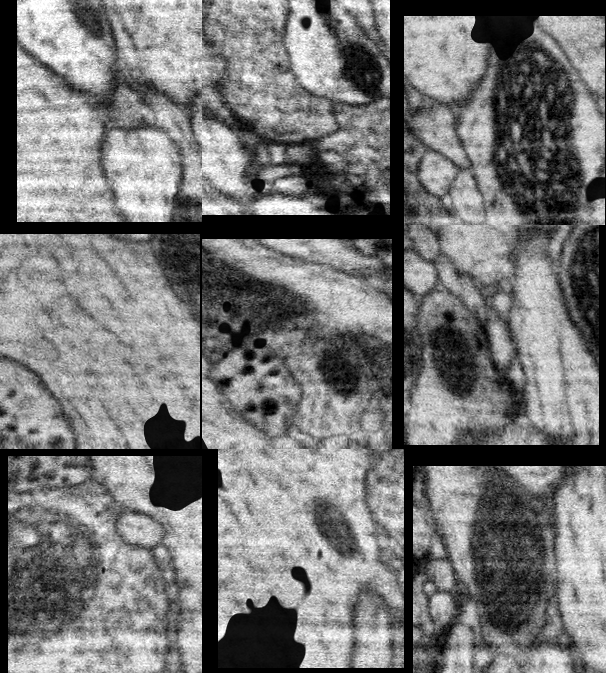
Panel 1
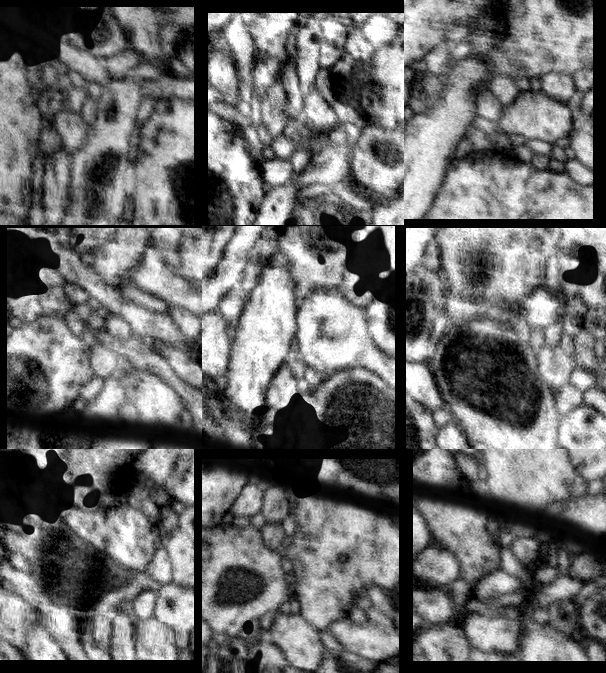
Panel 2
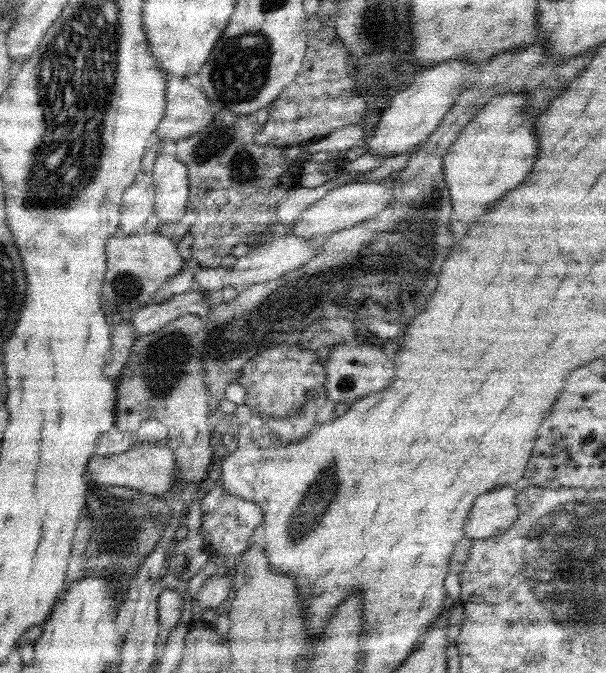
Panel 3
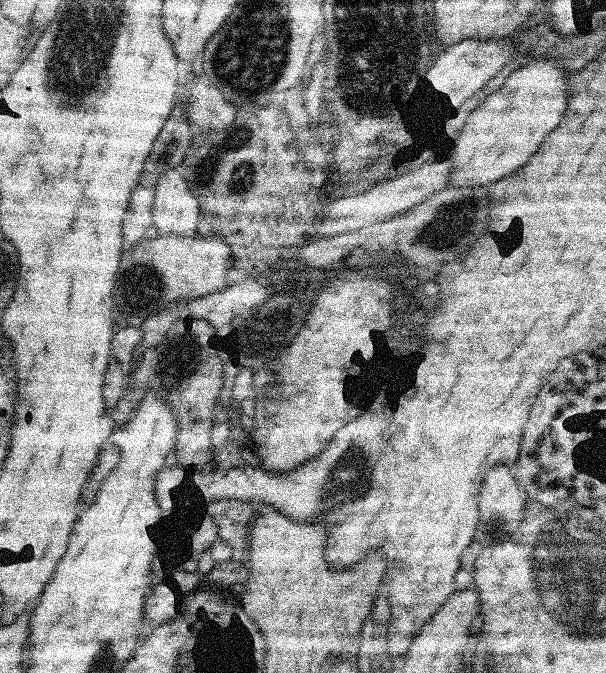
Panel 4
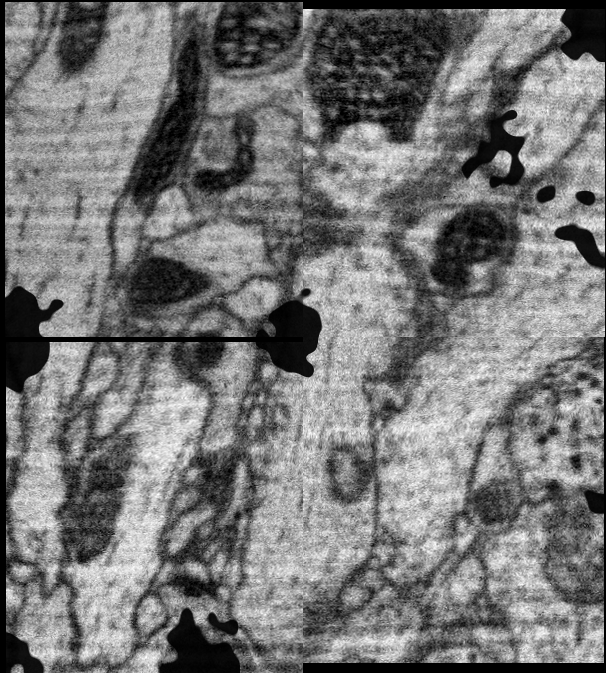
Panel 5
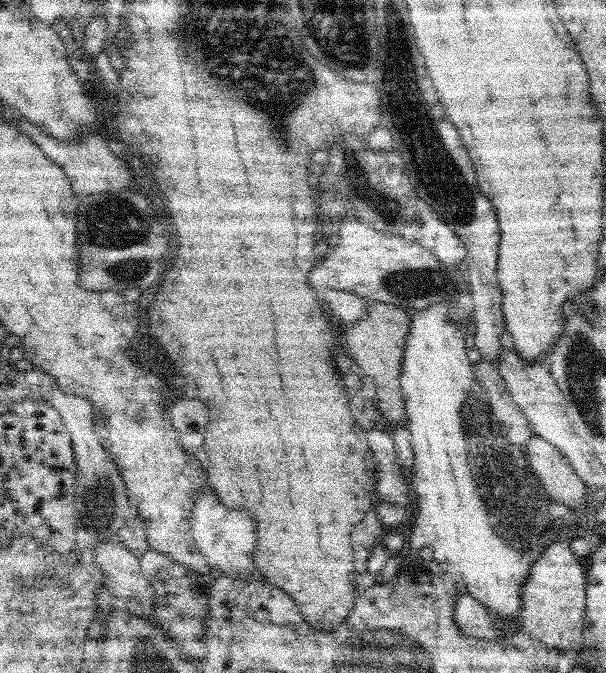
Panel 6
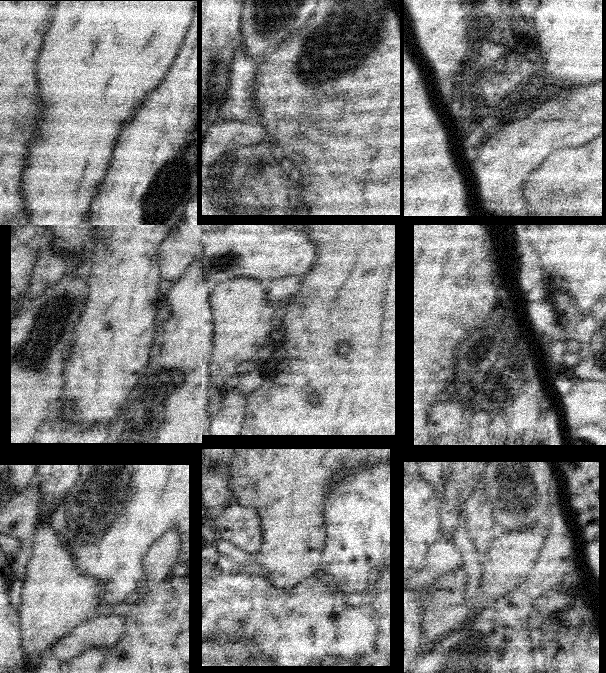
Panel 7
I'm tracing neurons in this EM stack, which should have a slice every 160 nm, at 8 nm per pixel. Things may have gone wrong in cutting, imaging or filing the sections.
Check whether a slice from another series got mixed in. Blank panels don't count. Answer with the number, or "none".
2

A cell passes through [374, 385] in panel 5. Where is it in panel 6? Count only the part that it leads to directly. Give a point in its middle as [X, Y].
[189, 416]

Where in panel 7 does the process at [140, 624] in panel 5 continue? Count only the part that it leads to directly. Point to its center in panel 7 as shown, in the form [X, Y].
[100, 631]

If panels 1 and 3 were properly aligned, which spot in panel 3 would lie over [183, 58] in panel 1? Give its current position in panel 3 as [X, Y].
[435, 57]

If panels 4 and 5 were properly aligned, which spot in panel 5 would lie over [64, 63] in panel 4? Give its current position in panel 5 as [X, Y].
[56, 88]

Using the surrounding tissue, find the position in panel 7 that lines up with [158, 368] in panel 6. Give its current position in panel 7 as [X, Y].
[475, 357]

